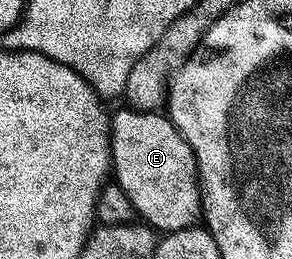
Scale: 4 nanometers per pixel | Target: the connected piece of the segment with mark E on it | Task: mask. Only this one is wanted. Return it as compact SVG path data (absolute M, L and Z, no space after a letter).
M127 109L111 116L112 120L112 166L114 181L126 189L126 197L134 204L137 216L147 226L160 233L181 231L197 226L202 215L202 192L200 176L196 174L196 158L190 145L182 137L167 114L156 111Z

